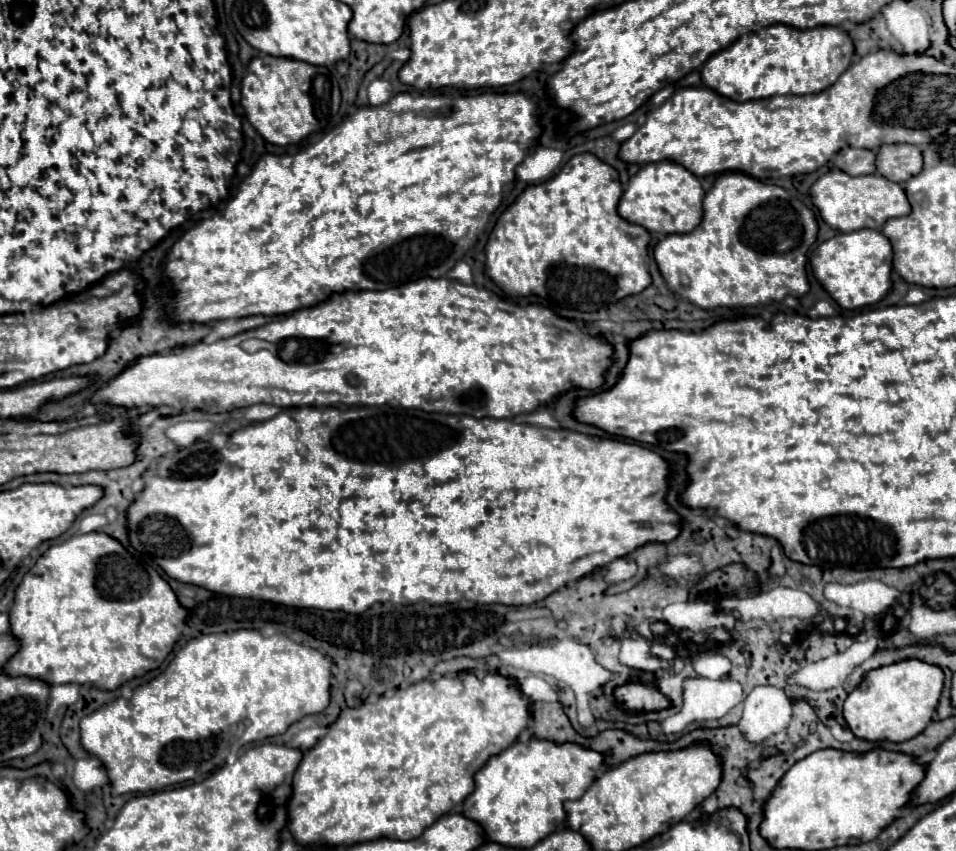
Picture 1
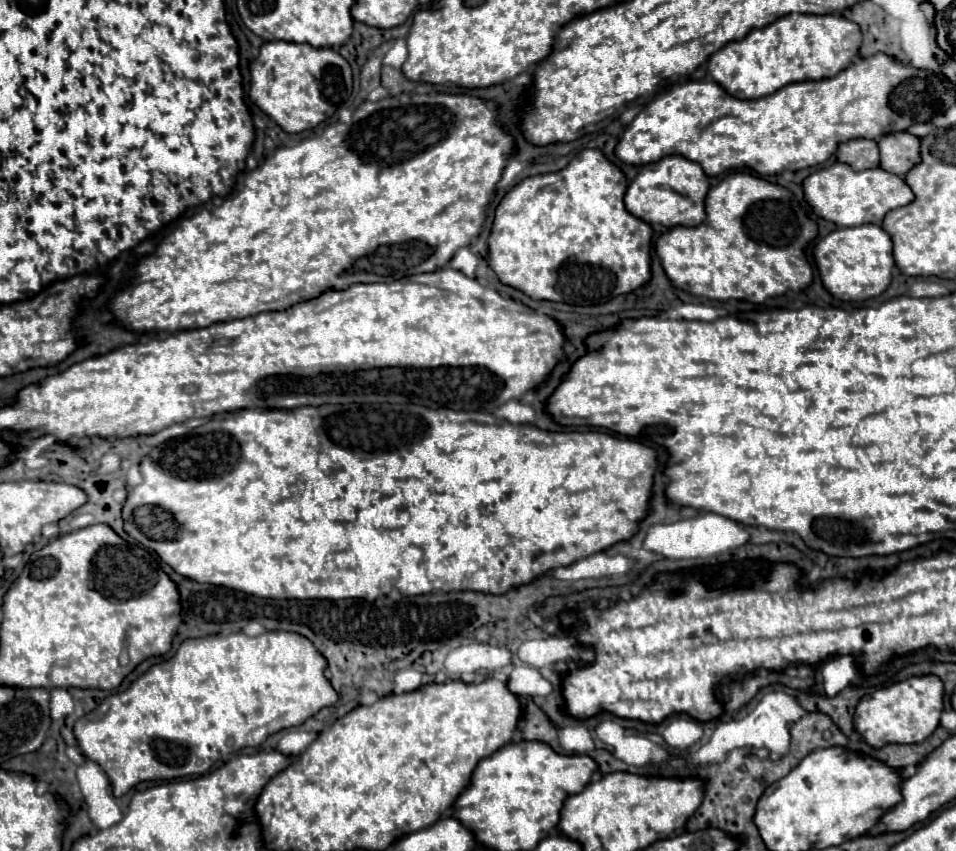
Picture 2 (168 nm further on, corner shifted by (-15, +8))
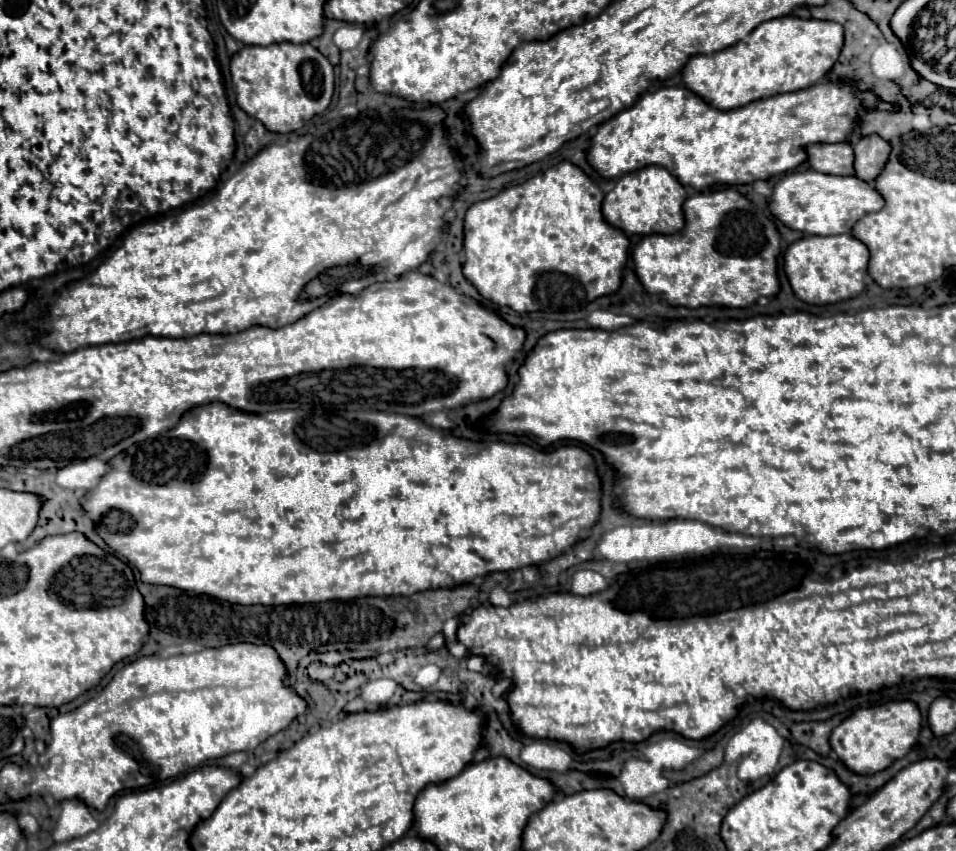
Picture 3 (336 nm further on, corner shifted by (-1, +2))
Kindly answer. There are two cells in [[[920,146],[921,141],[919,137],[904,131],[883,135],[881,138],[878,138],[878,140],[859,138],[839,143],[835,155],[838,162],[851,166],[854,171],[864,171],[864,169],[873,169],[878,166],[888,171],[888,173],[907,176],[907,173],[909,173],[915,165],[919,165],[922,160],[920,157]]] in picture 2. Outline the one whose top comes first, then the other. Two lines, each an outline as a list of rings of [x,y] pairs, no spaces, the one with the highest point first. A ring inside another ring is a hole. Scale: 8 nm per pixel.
[[[909,132],[883,135],[878,138],[880,151],[878,167],[894,175],[907,176],[907,173],[922,160],[920,146],[920,138]]]
[[[859,138],[839,143],[835,155],[838,162],[851,166],[854,171],[873,169],[880,165],[878,140]]]

